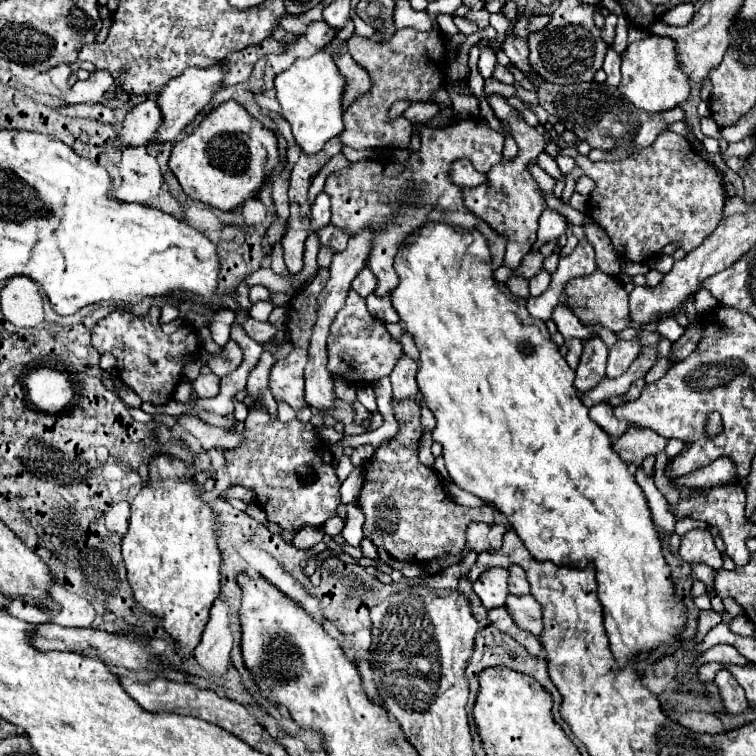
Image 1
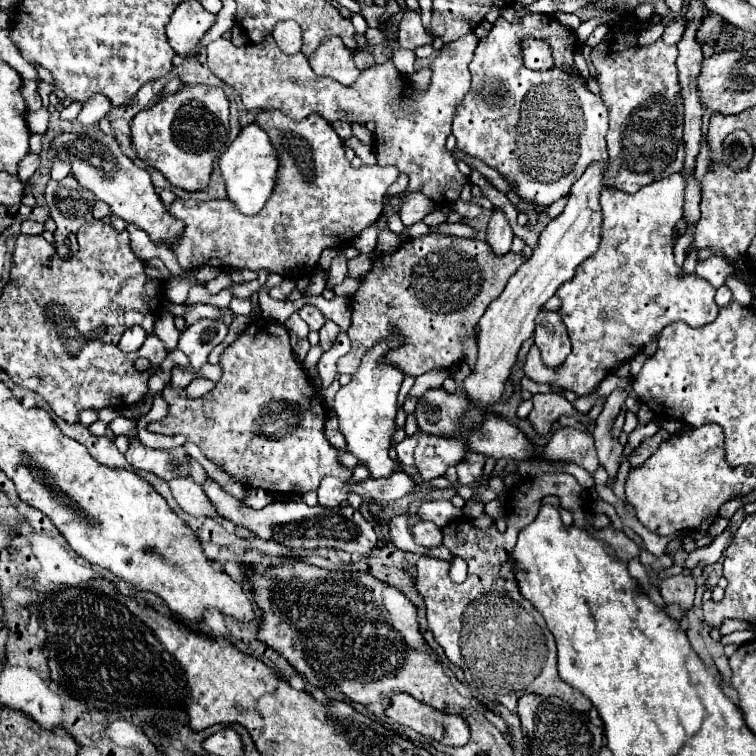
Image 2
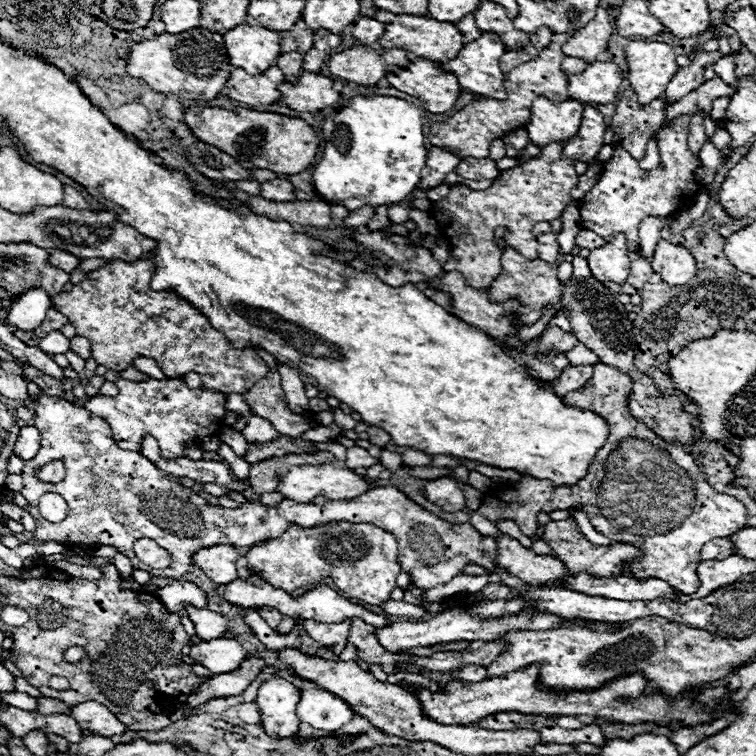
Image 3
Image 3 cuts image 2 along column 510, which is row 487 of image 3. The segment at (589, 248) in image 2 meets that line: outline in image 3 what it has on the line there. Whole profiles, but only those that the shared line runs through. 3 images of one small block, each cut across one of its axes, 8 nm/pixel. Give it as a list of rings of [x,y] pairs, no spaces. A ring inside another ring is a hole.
[[[312,464],[312,466],[296,466],[288,474],[278,480],[278,490],[284,498],[290,498],[300,504],[312,502],[316,496],[326,496],[328,500],[352,500],[370,490],[370,484],[364,482],[364,476],[354,474],[352,470],[336,464]]]

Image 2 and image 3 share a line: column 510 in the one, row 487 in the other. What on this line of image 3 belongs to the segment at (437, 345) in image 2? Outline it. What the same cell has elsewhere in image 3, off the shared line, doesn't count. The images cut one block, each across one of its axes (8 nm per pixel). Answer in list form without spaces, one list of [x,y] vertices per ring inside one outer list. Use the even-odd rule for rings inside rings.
[[[282,456],[278,458],[268,458],[262,460],[258,464],[250,466],[250,476],[248,482],[252,486],[252,490],[260,496],[264,492],[274,492],[276,490],[276,482],[272,482],[272,478],[276,474],[286,474],[290,468],[282,468]]]

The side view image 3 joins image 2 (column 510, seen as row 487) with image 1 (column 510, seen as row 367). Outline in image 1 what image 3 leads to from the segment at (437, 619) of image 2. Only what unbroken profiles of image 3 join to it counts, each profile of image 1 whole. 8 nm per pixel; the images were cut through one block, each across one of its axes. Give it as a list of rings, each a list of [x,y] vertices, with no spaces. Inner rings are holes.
[[[528,594],[528,596],[508,596],[506,600],[508,610],[512,612],[512,618],[516,620],[516,624],[536,636],[540,636],[542,632],[542,608],[538,604],[538,600]]]

